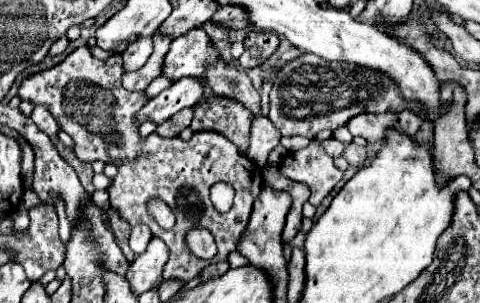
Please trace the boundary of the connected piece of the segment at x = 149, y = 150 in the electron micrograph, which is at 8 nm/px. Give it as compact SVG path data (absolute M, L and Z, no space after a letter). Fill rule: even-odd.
M78 47L74 49L64 61L60 61L58 65L50 67L50 69L44 69L40 73L34 73L34 75L28 75L22 79L20 87L18 87L18 97L24 101L28 99L32 105L42 105L46 107L52 117L60 123L60 129L66 131L74 141L76 141L76 157L82 159L82 161L104 161L104 163L116 163L118 165L118 175L114 177L112 185L108 187L108 193L110 193L110 205L114 211L120 213L120 217L130 225L140 225L140 223L146 223L150 229L152 229L152 235L160 237L168 249L170 249L170 259L164 267L164 281L172 281L172 279L178 279L182 283L188 283L192 281L194 277L198 277L198 273L210 265L210 263L218 263L218 261L224 261L228 257L230 251L236 249L236 243L242 235L242 231L246 229L246 223L248 223L248 217L250 217L250 211L252 211L252 203L254 199L258 197L260 189L262 189L262 175L258 171L258 167L254 167L254 163L242 155L236 145L226 139L222 133L218 131L200 131L200 133L194 133L190 141L184 141L180 137L172 137L172 139L166 139L158 133L152 133L148 135L146 139L140 137L140 123L136 119L136 113L150 101L146 97L144 91L126 91L120 83L124 75L124 61L122 61L122 55L114 55L106 61L100 61L96 57L92 57L90 53L90 47ZM216 181L226 181L226 183L232 183L232 187L236 189L236 197L234 197L234 205L228 213L218 213L212 203L210 203L210 197L208 197L208 191L210 191L210 185L216 183ZM150 197L160 197L164 199L170 209L174 211L176 215L176 225L170 229L170 231L164 231L156 225L156 221L146 213L146 201ZM192 225L202 225L206 229L210 229L210 233L214 235L216 239L216 245L218 245L218 255L210 261L202 261L202 259L196 259L184 245L184 235L186 231L192 227Z

